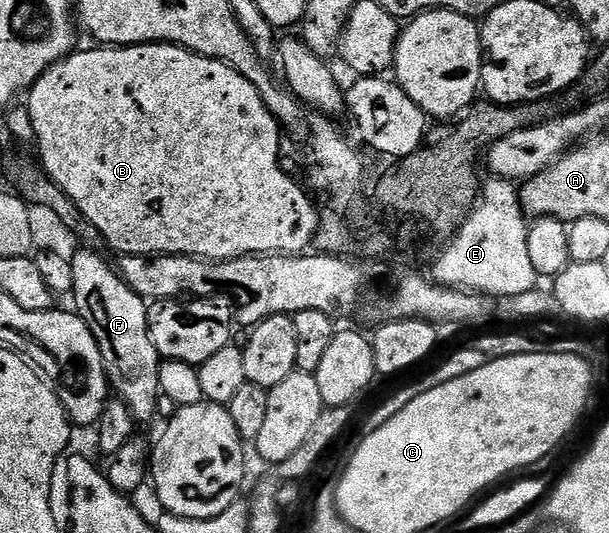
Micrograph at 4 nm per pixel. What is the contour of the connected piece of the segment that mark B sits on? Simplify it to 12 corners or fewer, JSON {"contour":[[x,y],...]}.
{"contour":[[90,46],[29,89],[123,256],[302,254],[319,209],[232,66]]}

